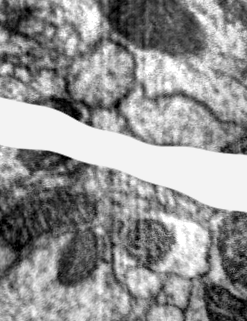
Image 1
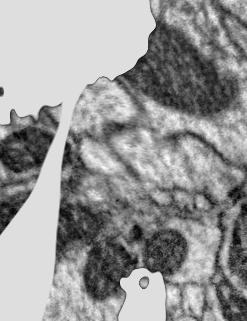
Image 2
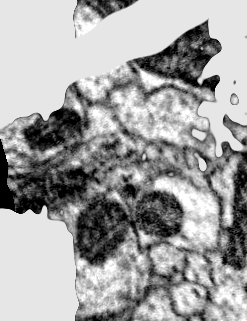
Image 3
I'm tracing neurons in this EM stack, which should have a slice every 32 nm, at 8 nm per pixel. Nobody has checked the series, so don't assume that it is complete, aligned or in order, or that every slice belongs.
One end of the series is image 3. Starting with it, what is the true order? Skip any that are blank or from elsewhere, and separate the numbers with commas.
3, 2, 1

